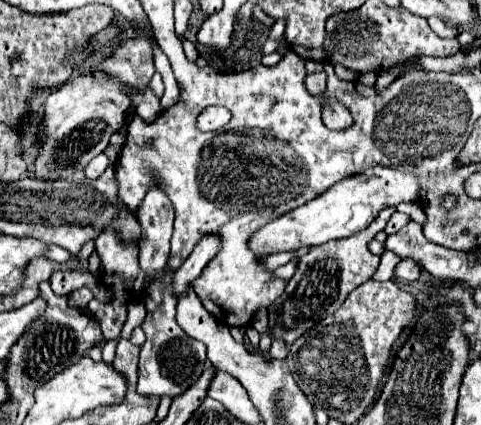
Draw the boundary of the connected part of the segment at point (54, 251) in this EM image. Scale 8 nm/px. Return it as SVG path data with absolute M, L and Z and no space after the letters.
M49 245L48 247L49 249L47 250L47 253L45 253L45 257L48 259L57 261L58 263L64 263L71 257L71 254L62 247L57 245Z

